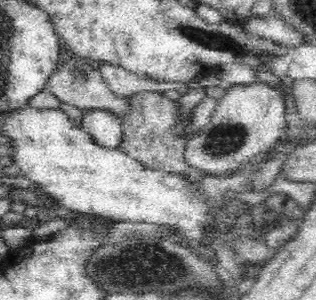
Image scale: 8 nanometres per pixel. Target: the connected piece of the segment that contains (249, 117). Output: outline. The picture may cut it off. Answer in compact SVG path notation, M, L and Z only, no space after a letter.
M281 80L275 87L258 81L251 86L239 84L229 88L227 94L217 100L209 123L189 142L185 159L192 163L192 166L221 179L225 172L265 152L287 132L286 96L289 92Z

